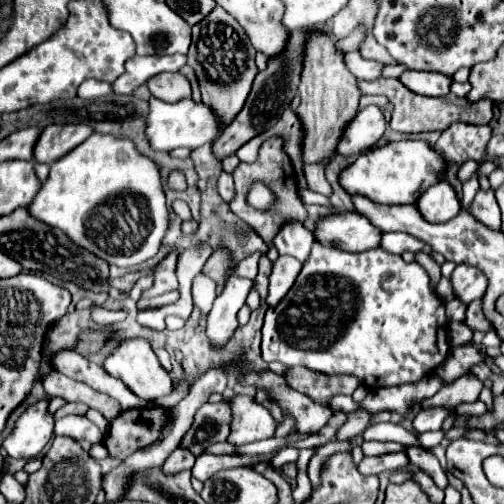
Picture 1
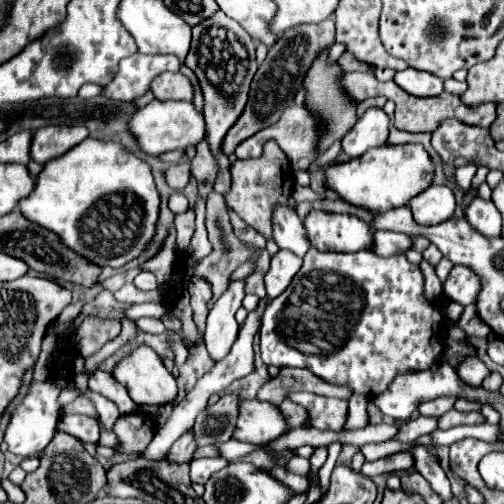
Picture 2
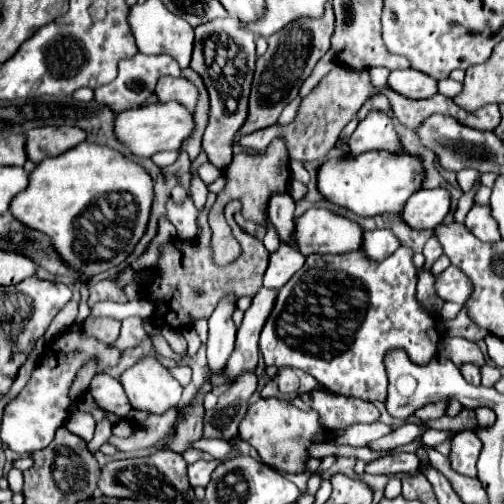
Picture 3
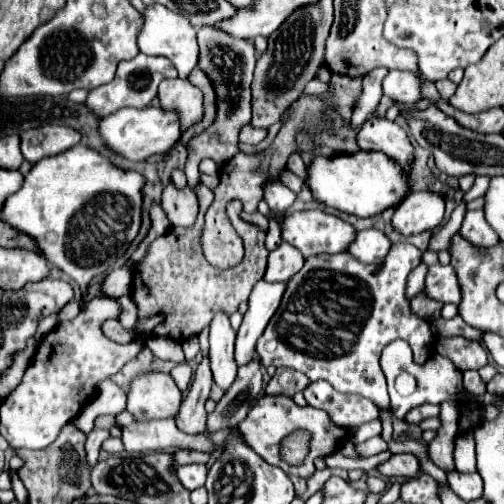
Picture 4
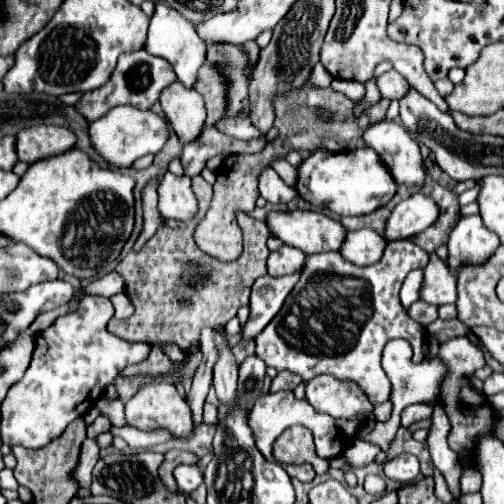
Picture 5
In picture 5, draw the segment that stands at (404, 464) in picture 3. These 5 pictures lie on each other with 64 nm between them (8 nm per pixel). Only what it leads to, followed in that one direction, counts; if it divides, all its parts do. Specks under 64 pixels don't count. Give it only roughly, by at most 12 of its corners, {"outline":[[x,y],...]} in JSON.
{"outline":[[398,454],[384,464],[384,474],[408,484],[420,476],[418,458]]}

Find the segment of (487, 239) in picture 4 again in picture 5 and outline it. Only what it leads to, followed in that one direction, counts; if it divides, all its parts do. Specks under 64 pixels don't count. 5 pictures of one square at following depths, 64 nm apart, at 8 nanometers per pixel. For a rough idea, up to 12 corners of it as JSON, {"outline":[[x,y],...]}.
{"outline":[[480,214],[464,216],[448,240],[448,266],[482,264],[498,236]]}

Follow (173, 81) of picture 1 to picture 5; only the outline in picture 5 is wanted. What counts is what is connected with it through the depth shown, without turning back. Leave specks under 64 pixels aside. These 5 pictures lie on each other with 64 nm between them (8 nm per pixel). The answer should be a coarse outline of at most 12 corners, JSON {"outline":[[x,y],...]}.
{"outline":[[178,80],[160,104],[182,144],[204,128],[206,108]]}

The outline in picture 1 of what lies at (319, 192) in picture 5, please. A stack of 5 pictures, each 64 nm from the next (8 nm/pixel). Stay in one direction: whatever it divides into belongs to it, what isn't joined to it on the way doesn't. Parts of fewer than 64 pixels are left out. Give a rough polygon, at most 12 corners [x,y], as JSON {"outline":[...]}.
{"outline":[[426,140],[392,142],[342,170],[346,192],[416,204],[446,160]]}

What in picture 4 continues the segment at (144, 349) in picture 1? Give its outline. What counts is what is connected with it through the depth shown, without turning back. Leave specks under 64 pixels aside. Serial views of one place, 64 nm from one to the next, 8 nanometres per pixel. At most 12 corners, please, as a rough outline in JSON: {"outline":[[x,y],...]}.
{"outline":[[172,376],[130,382],[126,410],[140,422],[176,416],[182,392]]}

